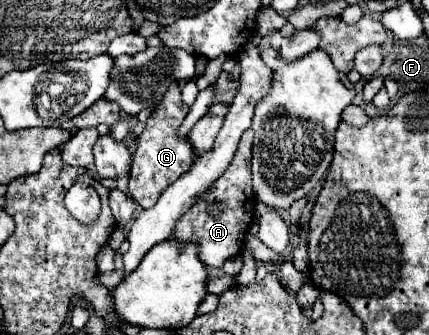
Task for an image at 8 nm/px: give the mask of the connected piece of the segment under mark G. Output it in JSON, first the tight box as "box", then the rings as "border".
{"box":[130,84,194,208],"border":[[[176,84],[168,88],[168,94],[164,94],[160,106],[156,112],[146,120],[146,128],[138,138],[138,146],[132,156],[132,170],[130,170],[130,196],[142,206],[142,208],[152,208],[160,194],[180,178],[180,174],[188,172],[190,166],[194,164],[192,158],[192,146],[188,146],[186,138],[178,136],[178,128],[188,114],[188,106],[182,104],[180,90]]]}

